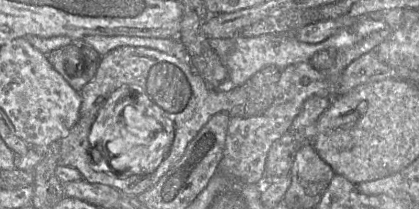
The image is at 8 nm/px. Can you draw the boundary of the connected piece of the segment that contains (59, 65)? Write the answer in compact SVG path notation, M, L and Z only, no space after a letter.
M77 43L52 50L47 57L52 67L77 92L82 90L97 71L98 62L86 57Z

